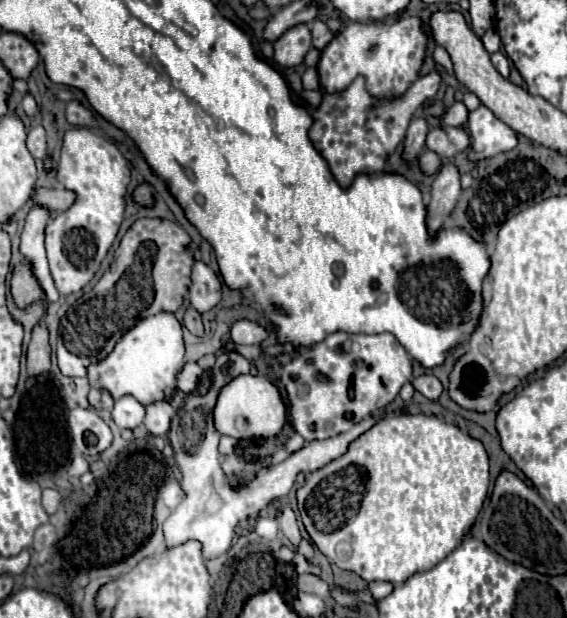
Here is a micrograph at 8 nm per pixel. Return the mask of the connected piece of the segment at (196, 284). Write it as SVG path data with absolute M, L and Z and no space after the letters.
M196 262L192 268L192 286L190 286L190 304L200 312L212 310L222 298L218 276L204 264Z

